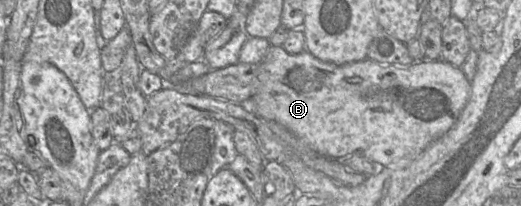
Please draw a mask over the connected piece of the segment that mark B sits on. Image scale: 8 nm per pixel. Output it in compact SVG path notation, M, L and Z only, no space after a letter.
M270 45L265 59L259 66L259 88L248 104L244 105L249 112L255 113L264 121L275 121L297 137L303 139L319 155L327 158L337 159L341 163L351 156L360 156L373 163L380 163L383 167L391 169L403 169L417 157L430 143L444 135L456 123L464 107L466 106L471 93L471 82L469 82L462 70L442 59L431 61L415 61L409 66L396 66L381 64L371 59L336 65L324 62L314 57L306 49L299 54L289 54L282 46Z

